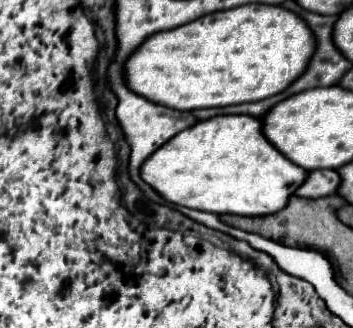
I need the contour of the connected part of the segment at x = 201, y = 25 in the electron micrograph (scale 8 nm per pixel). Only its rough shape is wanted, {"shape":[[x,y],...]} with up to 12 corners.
{"shape":[[245,4],[151,36],[127,86],[175,110],[275,96],[313,36]]}

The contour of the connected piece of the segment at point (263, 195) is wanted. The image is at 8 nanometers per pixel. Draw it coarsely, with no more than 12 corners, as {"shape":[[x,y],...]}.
{"shape":[[253,116],[163,144],[141,178],[167,202],[277,214],[305,168]]}

